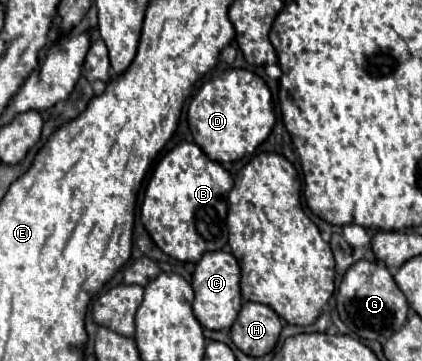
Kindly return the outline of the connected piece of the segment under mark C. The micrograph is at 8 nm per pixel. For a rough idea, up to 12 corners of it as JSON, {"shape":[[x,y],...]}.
{"shape":[[229,251],[195,265],[193,315],[229,329],[241,309],[241,269]]}

